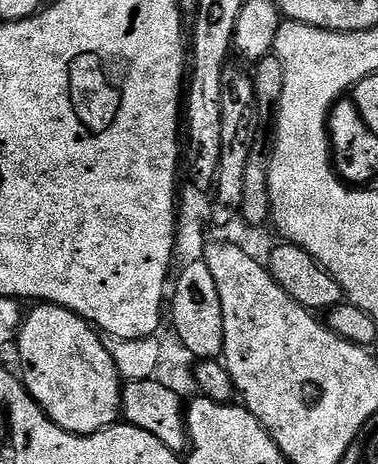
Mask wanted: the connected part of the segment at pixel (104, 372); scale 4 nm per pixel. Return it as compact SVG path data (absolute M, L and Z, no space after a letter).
M32 307L35 308L22 316L18 329L18 370L23 386L37 401L39 410L74 435L92 435L114 427L121 419L124 384L100 332L64 307Z

